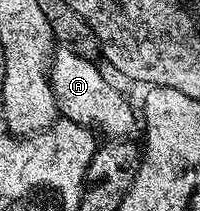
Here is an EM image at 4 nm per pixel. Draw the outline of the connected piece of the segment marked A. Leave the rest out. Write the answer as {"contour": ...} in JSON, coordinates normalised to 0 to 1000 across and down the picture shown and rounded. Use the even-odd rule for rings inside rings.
{"contour":[[[290,218],[265,246],[265,294],[245,303],[245,398],[275,441],[285,521],[300,559],[345,564],[365,583],[390,583],[400,602],[440,602],[470,630],[500,630],[525,649],[560,649],[605,668],[665,616],[690,616],[695,545],[665,526],[610,445],[585,427],[560,427],[550,408],[510,379],[480,294],[455,280],[395,270],[355,232]]]}

